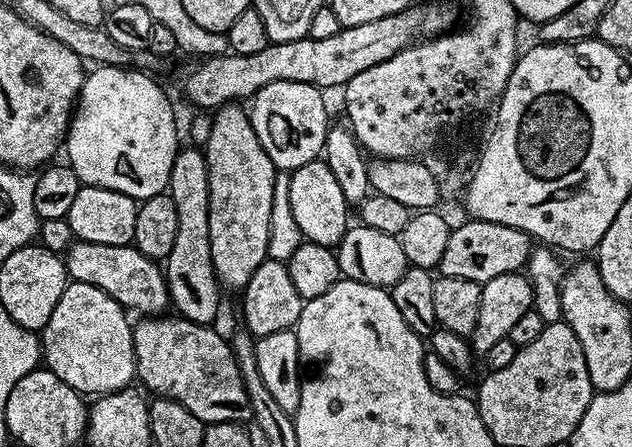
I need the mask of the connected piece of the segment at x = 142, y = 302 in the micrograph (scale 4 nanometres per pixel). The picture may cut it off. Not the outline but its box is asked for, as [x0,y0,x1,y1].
[63,240,169,315]

